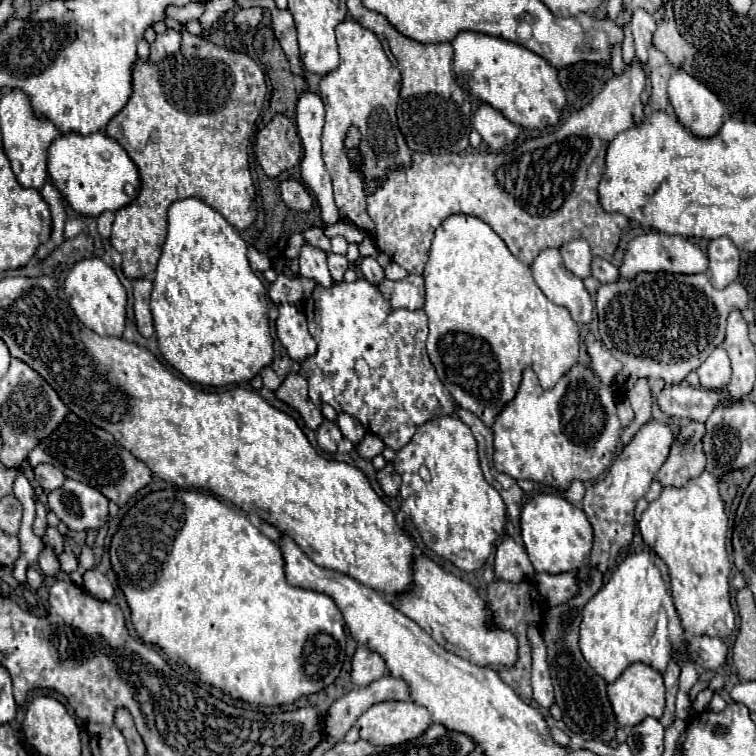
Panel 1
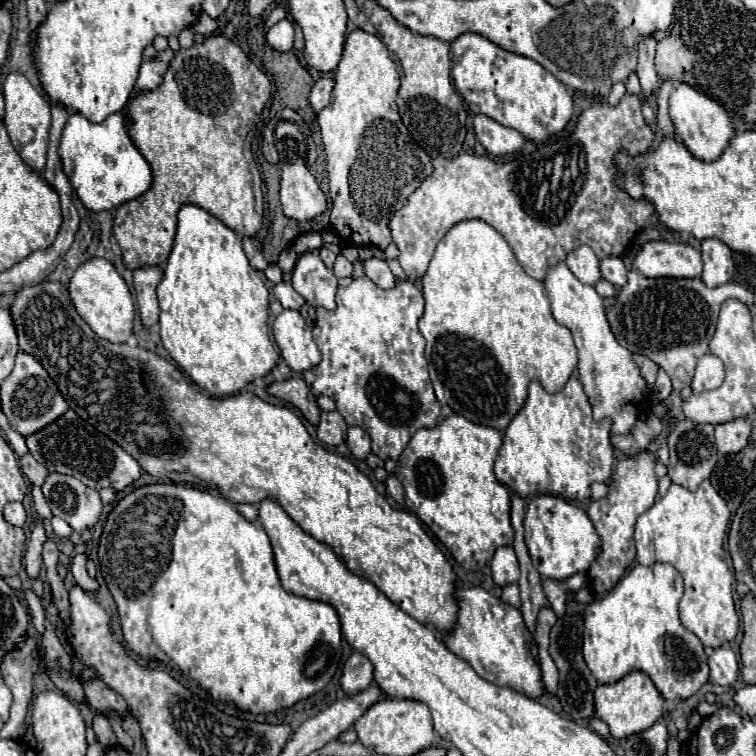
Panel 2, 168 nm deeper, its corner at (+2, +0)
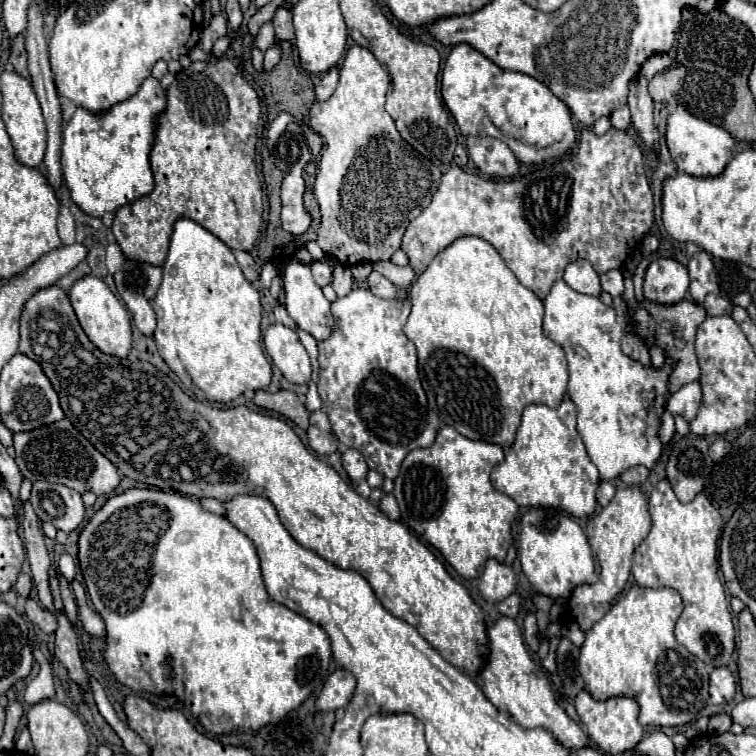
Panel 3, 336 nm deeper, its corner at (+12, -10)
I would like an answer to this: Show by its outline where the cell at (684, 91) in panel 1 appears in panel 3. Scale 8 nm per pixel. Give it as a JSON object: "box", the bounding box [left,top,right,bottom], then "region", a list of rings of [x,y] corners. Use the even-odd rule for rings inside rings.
{"box":[666,105,734,177],"region":[[[678,105],[668,115],[666,143],[670,149],[670,157],[674,159],[678,171],[684,171],[684,173],[696,175],[696,177],[720,175],[720,171],[724,171],[728,159],[732,159],[732,155],[734,155],[734,139],[726,129],[716,127],[704,119],[698,119],[682,105]]]}

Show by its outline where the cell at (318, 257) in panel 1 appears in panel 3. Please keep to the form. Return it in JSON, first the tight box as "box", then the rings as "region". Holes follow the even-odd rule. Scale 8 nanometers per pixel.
{"box":[284,261,334,339],"region":[[[292,261],[284,269],[284,293],[286,311],[300,329],[316,339],[326,339],[332,333],[334,319],[330,313],[330,301],[312,279],[308,263]]]}

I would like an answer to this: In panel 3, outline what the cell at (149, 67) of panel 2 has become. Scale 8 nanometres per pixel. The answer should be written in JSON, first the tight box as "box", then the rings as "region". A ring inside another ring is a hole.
{"box":[62,77,166,217],"region":[[[146,77],[138,93],[116,103],[104,115],[92,115],[82,107],[62,131],[62,175],[74,203],[92,217],[116,211],[154,189],[148,153],[154,141],[156,115],[164,111],[166,95],[158,79]]]}

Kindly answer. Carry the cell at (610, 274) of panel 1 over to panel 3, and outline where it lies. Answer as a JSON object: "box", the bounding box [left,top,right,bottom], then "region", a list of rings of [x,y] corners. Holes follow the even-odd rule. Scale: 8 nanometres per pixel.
{"box":[600,269,624,297],"region":[[[612,269],[608,273],[602,273],[600,275],[600,283],[602,283],[602,289],[606,293],[610,293],[612,297],[620,297],[624,293],[624,283],[622,283],[622,273],[618,269]]]}

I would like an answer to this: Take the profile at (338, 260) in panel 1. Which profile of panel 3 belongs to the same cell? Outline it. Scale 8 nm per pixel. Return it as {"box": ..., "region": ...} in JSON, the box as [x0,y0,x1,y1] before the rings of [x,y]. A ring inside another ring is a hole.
{"box":[330,265,354,297],"region":[[[336,265],[334,267],[334,273],[332,273],[332,283],[330,283],[336,291],[338,297],[344,297],[352,291],[352,285],[354,285],[354,279],[352,279],[352,273],[350,273],[350,267],[348,265]]]}

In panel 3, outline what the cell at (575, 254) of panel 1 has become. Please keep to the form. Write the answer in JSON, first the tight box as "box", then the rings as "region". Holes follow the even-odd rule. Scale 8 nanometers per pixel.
{"box":[564,259,602,297],"region":[[[586,259],[572,261],[564,271],[564,281],[568,287],[572,287],[574,291],[584,293],[584,295],[598,297],[602,291],[600,281],[598,281],[598,273],[594,271],[594,267]]]}

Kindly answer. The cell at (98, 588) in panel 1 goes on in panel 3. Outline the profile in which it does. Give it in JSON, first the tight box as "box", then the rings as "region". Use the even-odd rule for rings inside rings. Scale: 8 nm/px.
{"box":[58,553,76,583],"region":[[[64,553],[62,557],[60,557],[60,561],[58,561],[58,569],[60,569],[60,573],[66,577],[66,581],[68,583],[72,583],[74,581],[74,577],[76,577],[76,561],[68,555],[68,553]]]}

